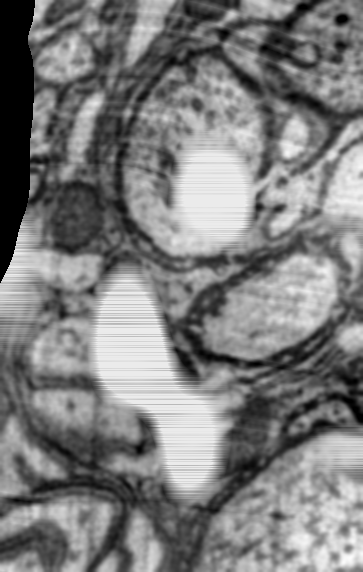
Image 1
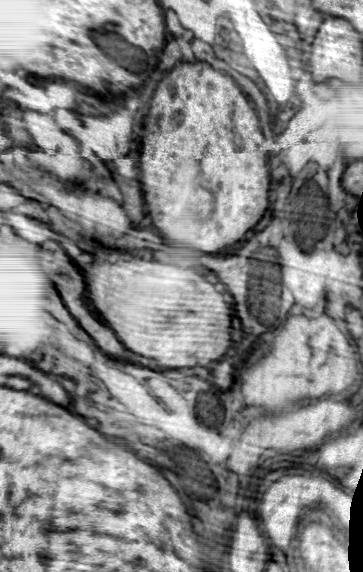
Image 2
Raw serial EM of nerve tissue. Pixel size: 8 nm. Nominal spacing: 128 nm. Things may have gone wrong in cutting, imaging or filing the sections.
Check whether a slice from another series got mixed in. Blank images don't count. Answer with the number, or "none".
none

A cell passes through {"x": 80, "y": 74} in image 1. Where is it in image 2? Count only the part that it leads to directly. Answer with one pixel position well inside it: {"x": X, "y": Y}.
{"x": 336, "y": 53}

